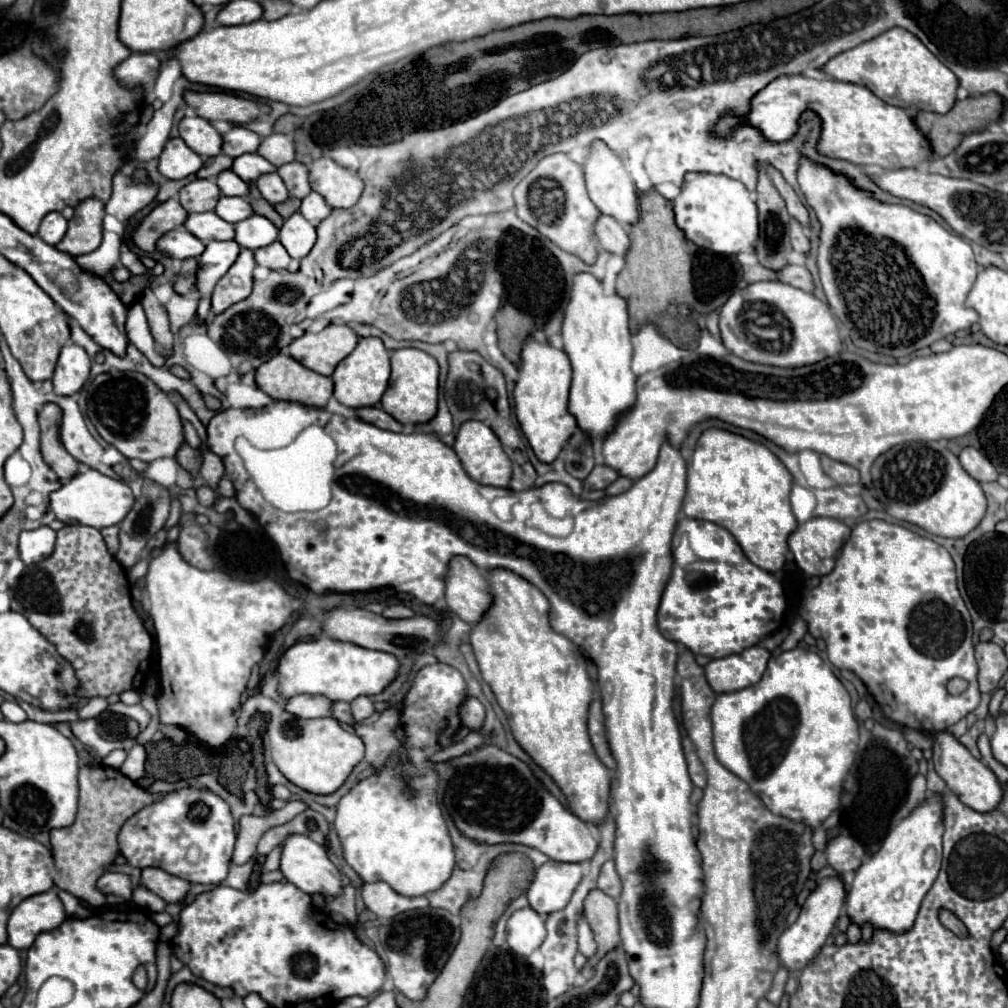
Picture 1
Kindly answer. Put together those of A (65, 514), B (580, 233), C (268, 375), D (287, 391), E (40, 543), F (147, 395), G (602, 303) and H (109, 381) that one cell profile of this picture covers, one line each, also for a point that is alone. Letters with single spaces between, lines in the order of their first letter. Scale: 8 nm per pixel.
A
B
C D
E
F H
G

